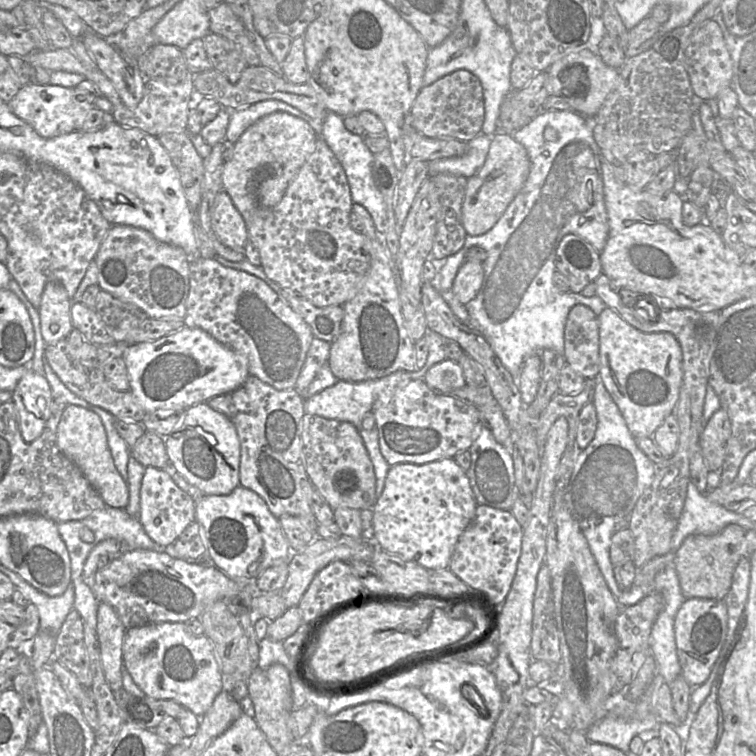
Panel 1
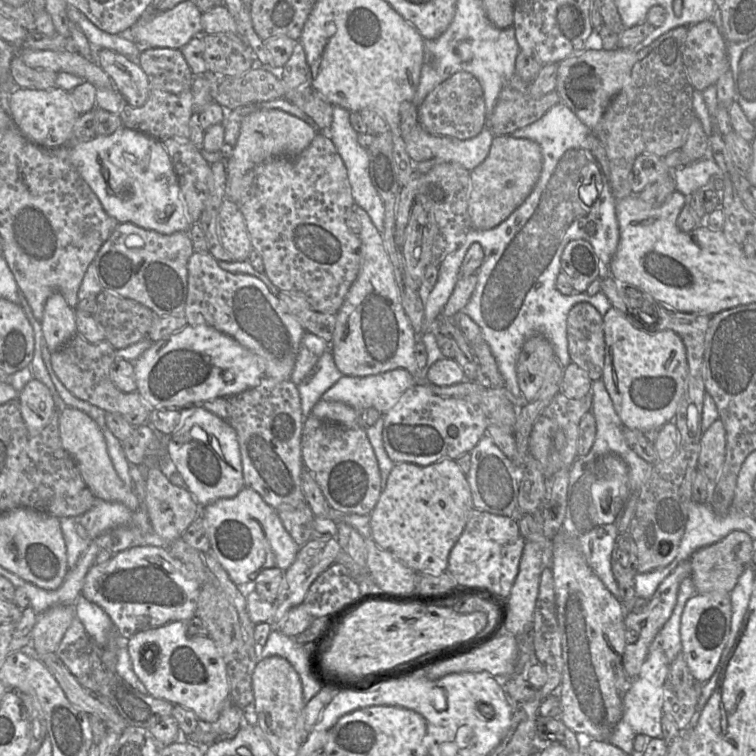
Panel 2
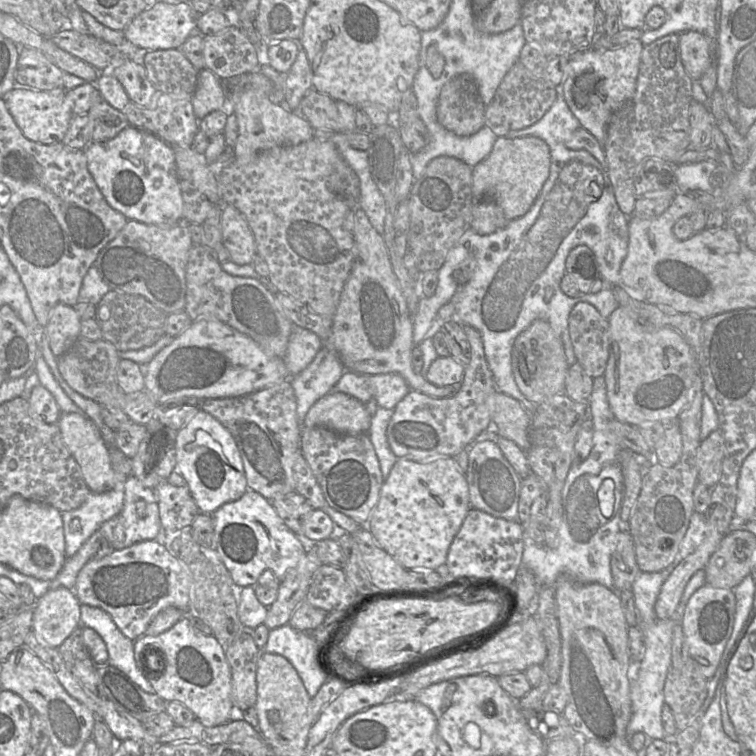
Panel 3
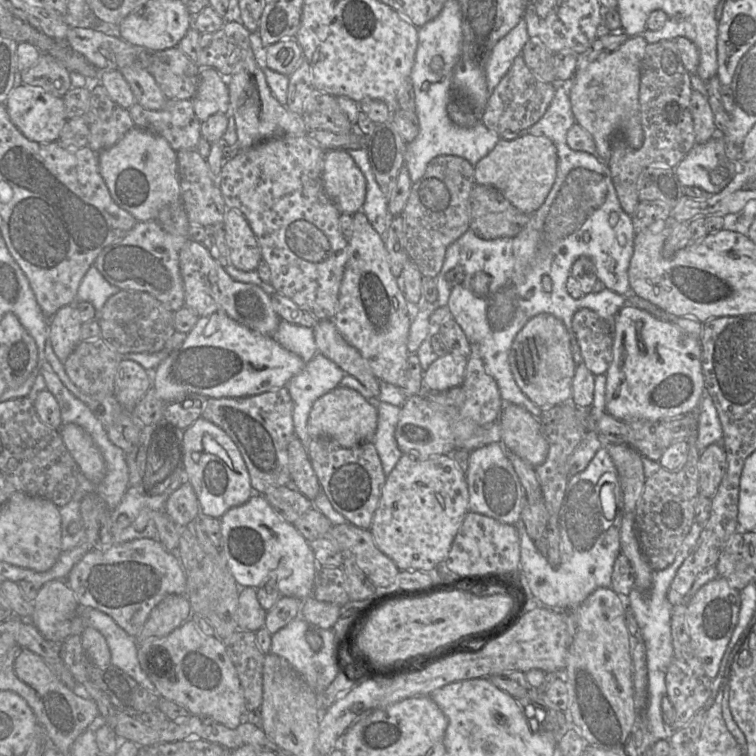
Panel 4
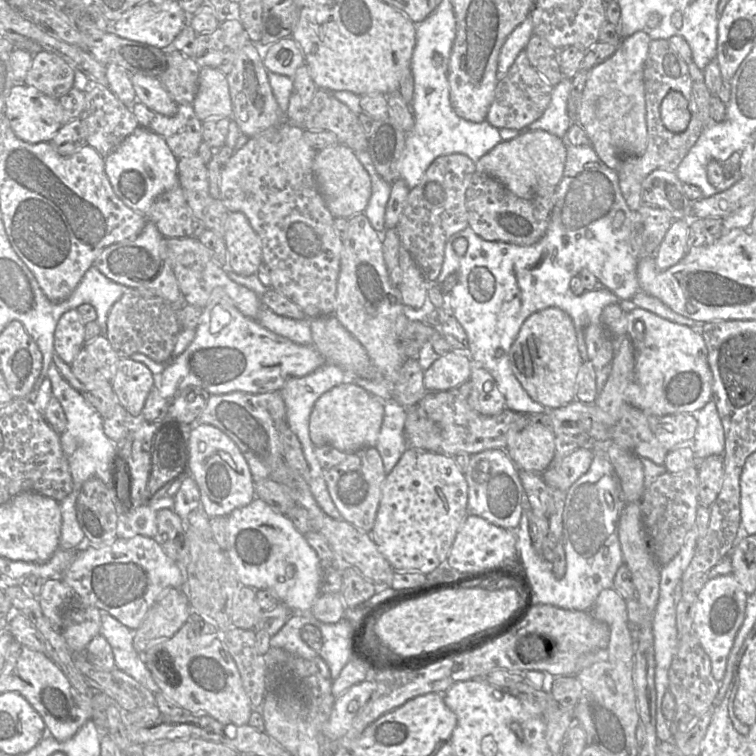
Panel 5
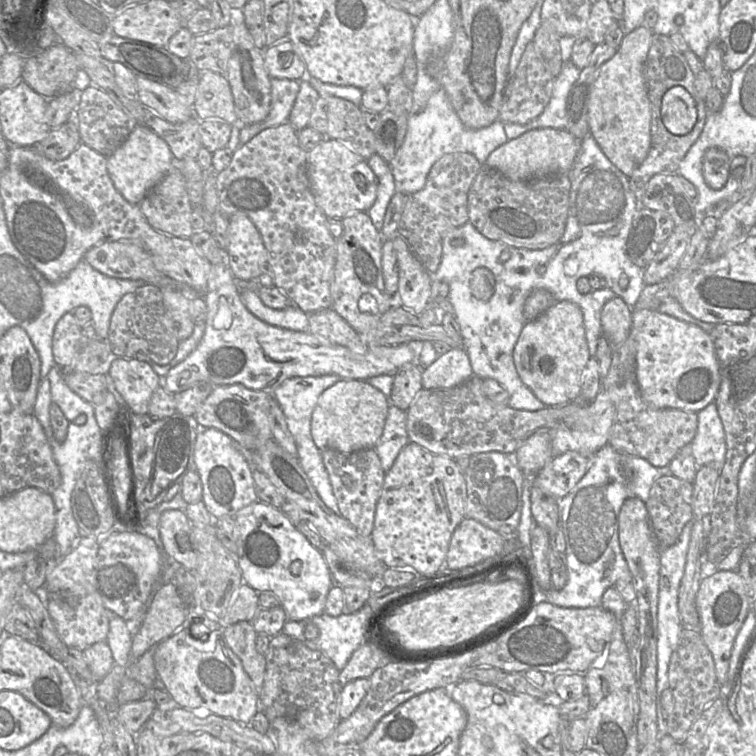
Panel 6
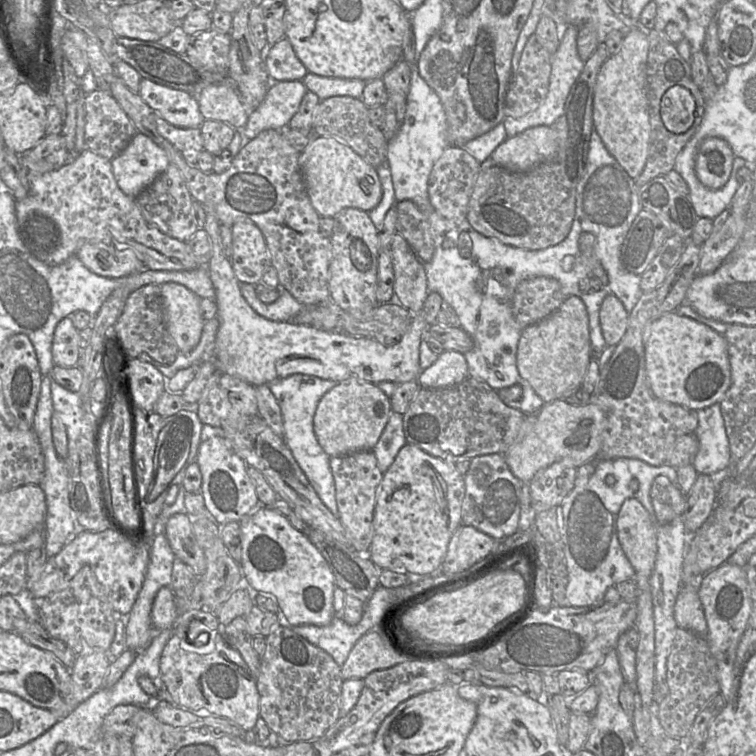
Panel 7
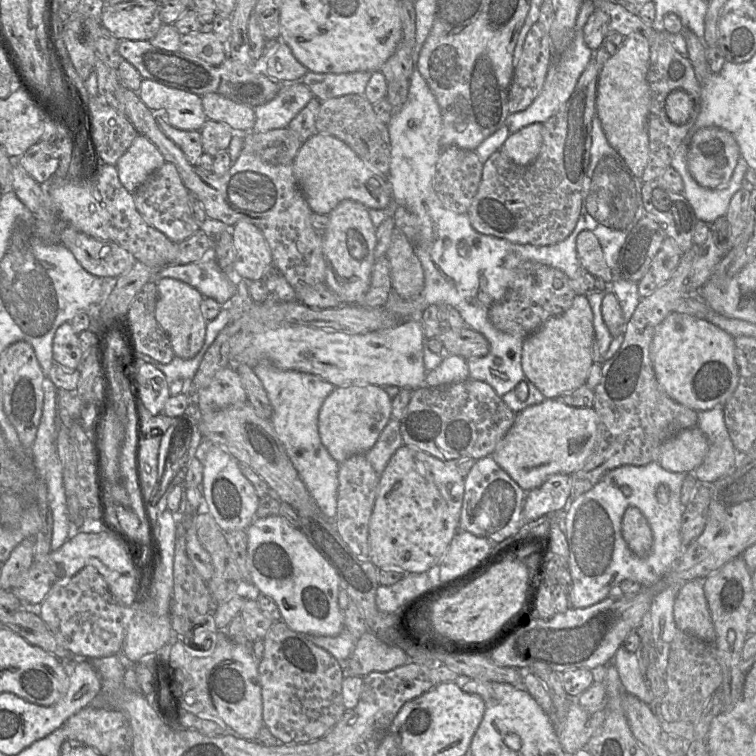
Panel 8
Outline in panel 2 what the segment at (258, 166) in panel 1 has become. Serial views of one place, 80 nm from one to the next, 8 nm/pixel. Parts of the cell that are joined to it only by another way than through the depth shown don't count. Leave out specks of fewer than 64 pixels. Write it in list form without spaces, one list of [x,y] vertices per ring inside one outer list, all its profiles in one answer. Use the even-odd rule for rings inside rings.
[[[259,109],[246,115],[241,122],[233,154],[226,162],[227,182],[237,181],[259,163],[273,157],[297,157],[309,146],[315,130],[306,122],[279,109]]]

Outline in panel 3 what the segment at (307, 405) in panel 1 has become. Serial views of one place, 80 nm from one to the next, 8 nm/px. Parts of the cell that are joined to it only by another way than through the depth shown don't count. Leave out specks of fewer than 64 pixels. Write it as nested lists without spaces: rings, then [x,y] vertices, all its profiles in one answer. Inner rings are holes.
[[[344,371],[331,392],[347,394],[362,403],[374,398],[378,407],[393,410],[410,390],[397,373],[362,375]]]

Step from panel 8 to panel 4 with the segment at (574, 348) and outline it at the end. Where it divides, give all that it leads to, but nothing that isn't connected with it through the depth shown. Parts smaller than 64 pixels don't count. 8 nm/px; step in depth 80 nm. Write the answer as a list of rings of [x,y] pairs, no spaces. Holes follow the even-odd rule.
[[[548,313],[531,318],[517,333],[509,352],[513,377],[522,392],[538,407],[547,408],[571,400],[576,363],[570,334],[564,323]]]

